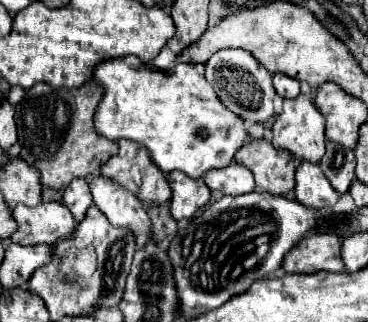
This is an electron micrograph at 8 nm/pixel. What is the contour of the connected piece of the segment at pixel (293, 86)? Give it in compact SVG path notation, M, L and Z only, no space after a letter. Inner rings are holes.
M274 73L274 89L280 97L296 97L300 93L300 83L288 75Z

